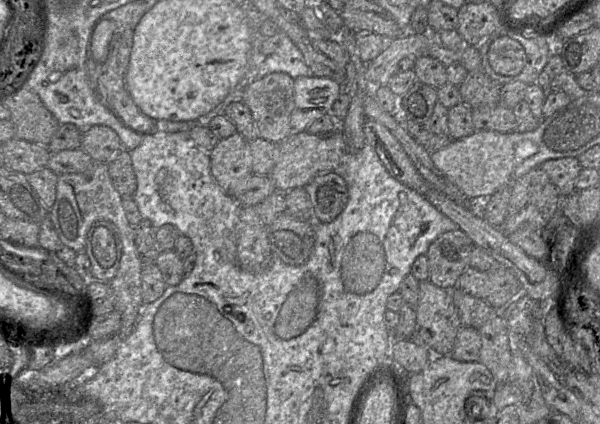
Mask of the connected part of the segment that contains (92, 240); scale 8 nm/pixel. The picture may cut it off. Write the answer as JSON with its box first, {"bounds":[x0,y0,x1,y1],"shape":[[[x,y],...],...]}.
{"bounds":[85,220,122,283],"shape":[[[105,220],[95,221],[87,234],[85,253],[91,264],[91,279],[109,283],[117,273],[122,256],[117,226]]]}

